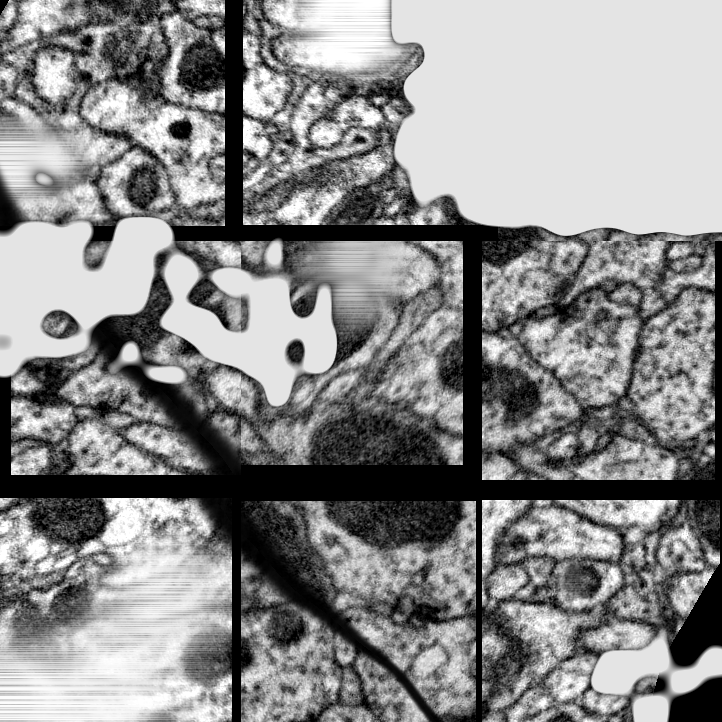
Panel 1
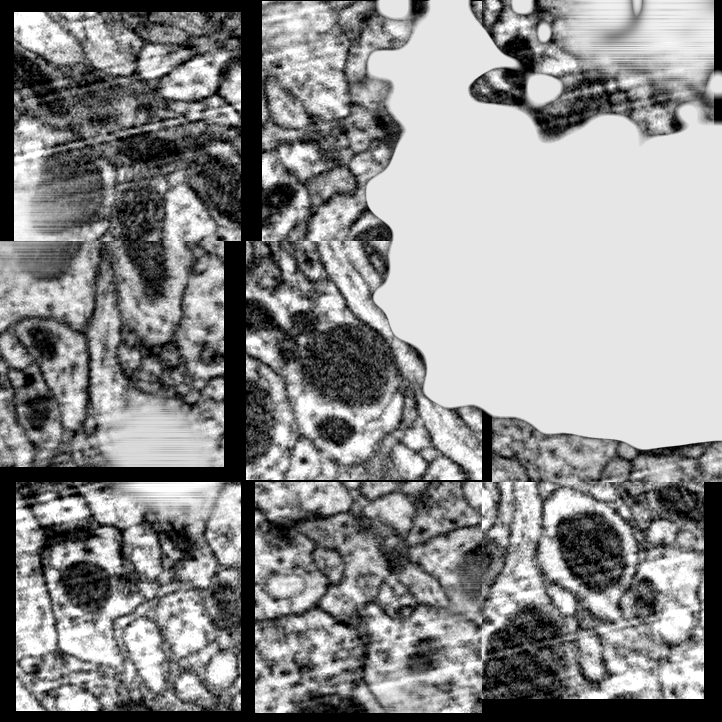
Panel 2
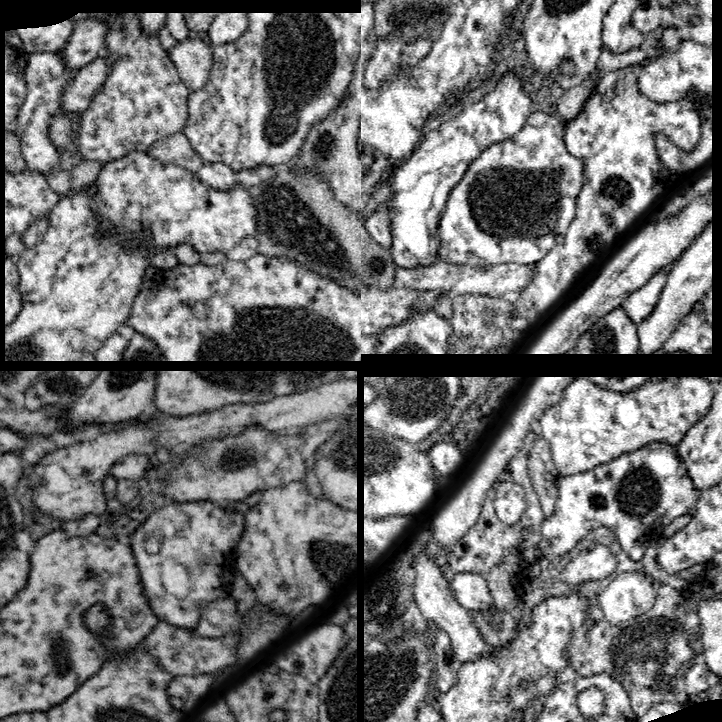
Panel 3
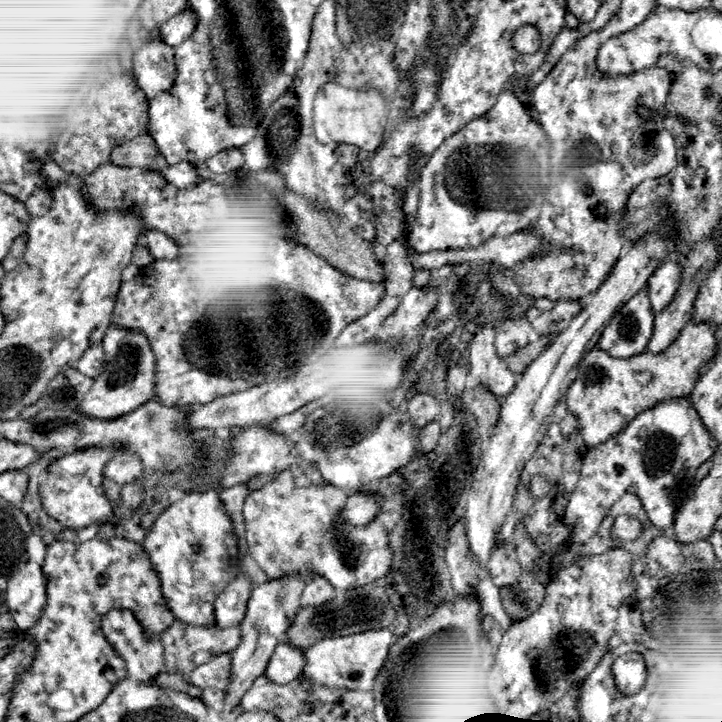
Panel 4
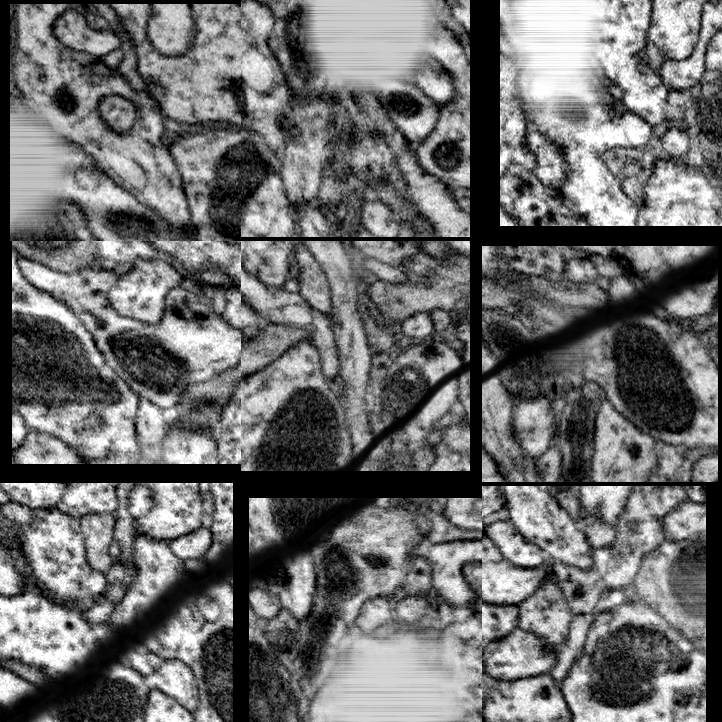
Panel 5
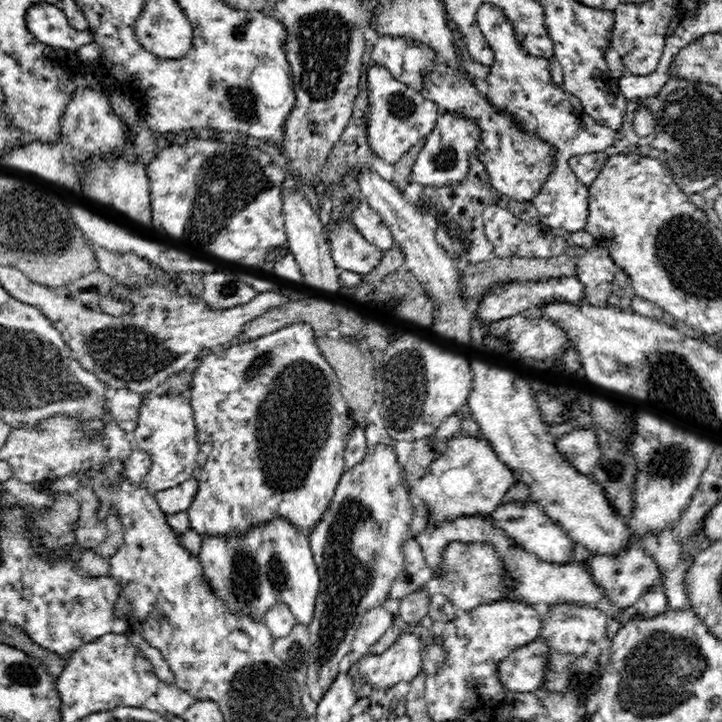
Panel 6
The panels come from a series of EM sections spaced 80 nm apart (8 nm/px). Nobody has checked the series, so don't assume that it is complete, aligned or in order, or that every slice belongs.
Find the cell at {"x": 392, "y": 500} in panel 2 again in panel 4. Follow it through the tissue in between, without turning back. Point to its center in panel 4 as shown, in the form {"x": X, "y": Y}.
{"x": 286, "y": 664}

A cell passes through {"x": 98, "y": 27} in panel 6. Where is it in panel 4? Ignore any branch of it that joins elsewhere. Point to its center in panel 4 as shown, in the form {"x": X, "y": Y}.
{"x": 600, "y": 152}

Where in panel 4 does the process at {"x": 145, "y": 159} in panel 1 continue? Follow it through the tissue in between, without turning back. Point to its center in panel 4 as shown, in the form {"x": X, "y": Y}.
{"x": 628, "y": 335}

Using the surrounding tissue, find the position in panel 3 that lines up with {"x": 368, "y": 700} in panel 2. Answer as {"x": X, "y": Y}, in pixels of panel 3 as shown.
{"x": 76, "y": 684}

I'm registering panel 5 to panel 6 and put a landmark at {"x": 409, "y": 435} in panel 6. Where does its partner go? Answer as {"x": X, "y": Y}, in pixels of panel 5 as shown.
{"x": 406, "y": 441}

